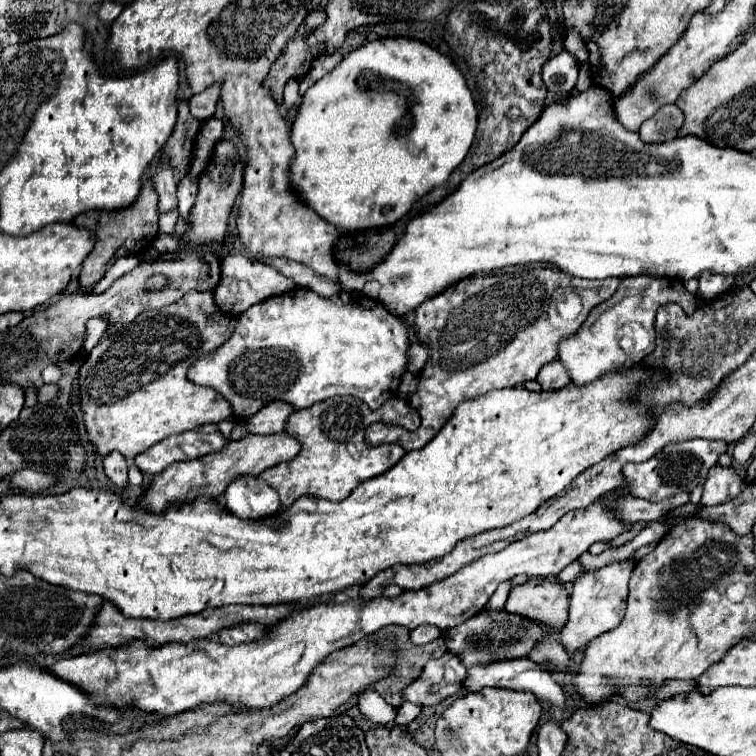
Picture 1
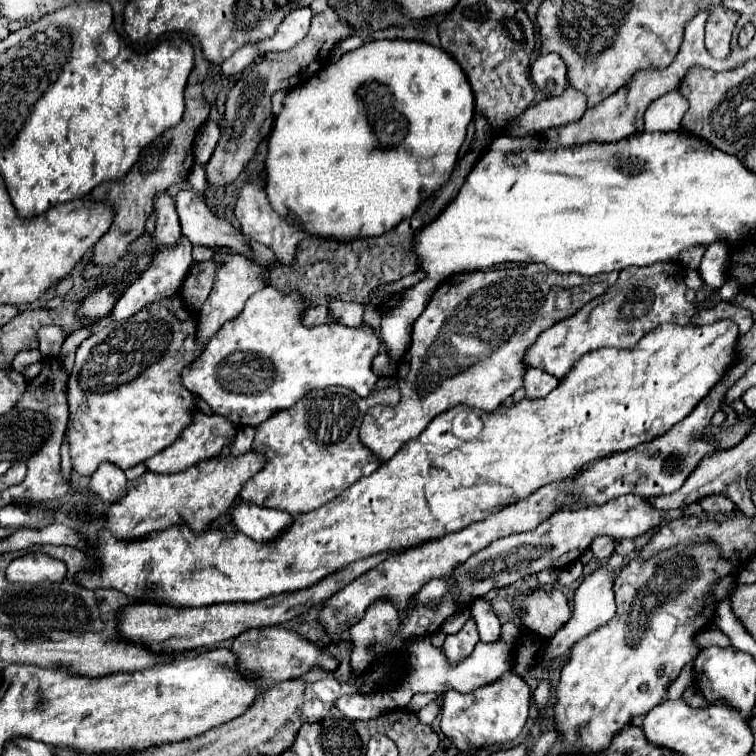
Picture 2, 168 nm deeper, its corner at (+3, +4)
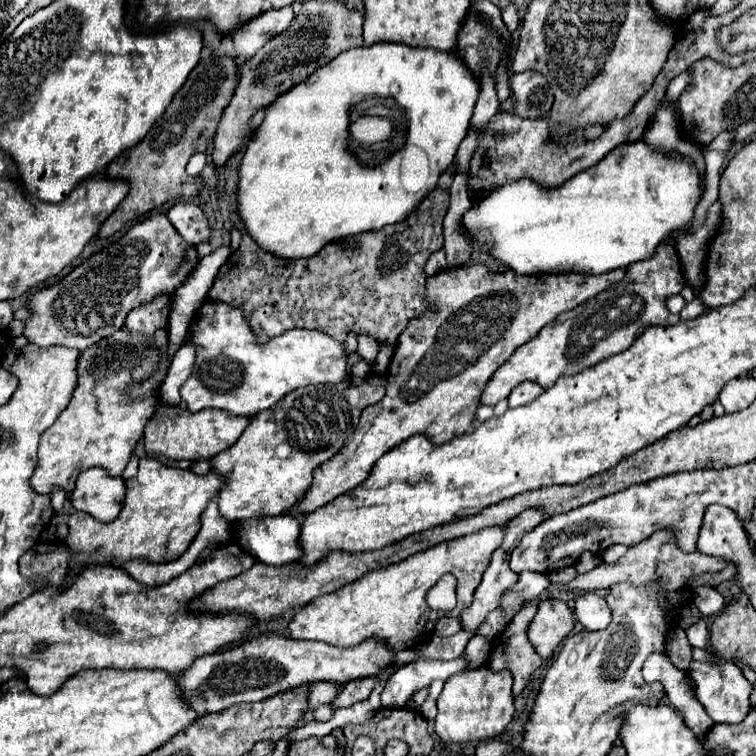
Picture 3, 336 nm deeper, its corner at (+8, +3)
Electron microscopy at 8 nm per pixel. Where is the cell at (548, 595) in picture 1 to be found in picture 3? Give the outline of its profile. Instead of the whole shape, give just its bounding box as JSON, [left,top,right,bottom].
[529,598,575,658]

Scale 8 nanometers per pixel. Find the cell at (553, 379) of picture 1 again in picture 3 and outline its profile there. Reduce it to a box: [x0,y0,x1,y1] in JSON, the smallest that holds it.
[509,382,543,408]

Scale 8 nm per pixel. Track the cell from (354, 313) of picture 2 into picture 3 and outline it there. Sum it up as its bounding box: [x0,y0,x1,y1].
[357,334,377,364]

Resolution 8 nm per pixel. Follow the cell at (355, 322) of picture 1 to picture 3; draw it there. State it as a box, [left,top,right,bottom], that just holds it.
[181,300,351,418]

